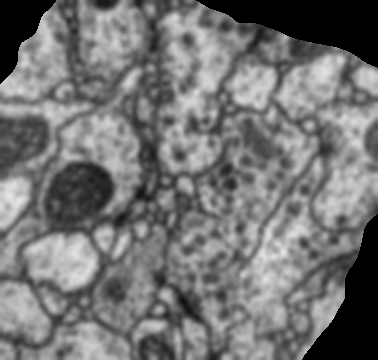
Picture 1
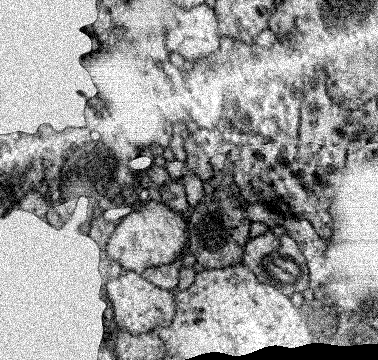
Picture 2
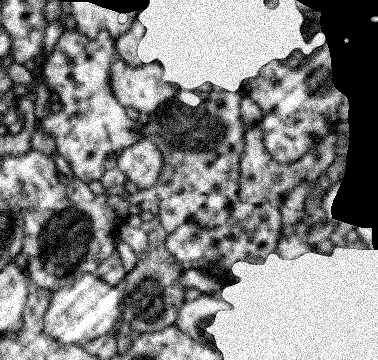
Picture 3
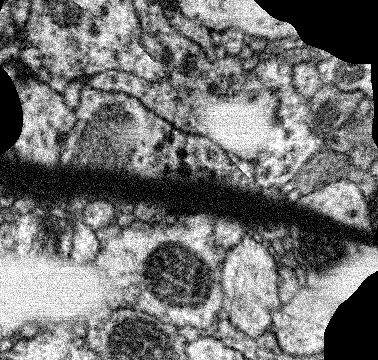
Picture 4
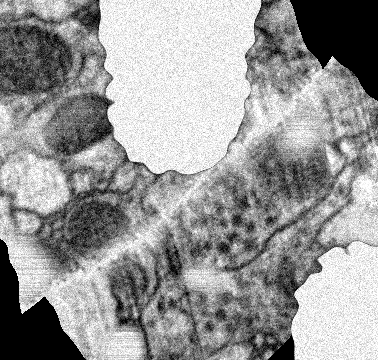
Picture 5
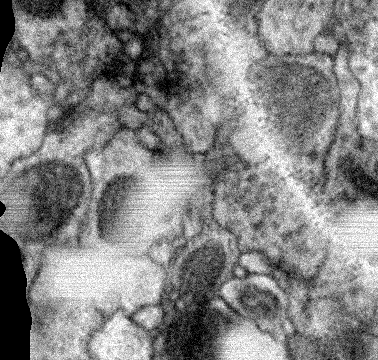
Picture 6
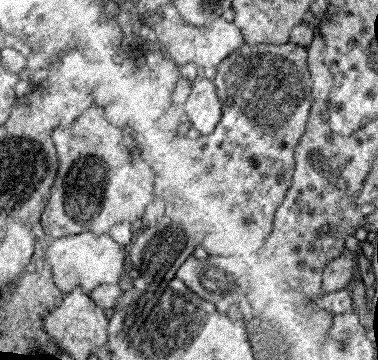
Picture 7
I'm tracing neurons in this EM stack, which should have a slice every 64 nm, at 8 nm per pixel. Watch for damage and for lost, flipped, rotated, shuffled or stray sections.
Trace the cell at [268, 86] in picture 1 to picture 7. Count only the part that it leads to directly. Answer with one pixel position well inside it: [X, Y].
[205, 47]

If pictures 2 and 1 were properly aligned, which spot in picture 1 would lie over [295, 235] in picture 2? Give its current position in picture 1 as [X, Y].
[188, 334]

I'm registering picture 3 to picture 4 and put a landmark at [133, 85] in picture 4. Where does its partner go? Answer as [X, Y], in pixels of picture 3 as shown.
[257, 136]

